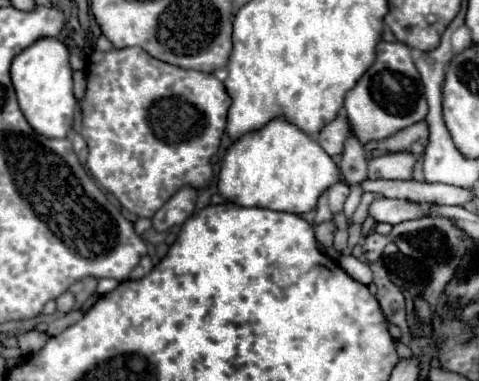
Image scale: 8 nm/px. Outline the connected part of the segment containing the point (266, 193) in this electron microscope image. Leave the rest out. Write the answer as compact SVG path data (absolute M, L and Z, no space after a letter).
M274 117L268 121L262 129L244 133L238 137L226 151L220 167L220 177L218 177L218 191L222 197L228 201L242 205L242 207L262 207L262 209L272 209L272 211L286 211L286 213L308 213L316 207L318 197L330 187L340 183L340 169L334 163L324 149L320 149L318 141L286 121L284 117Z

